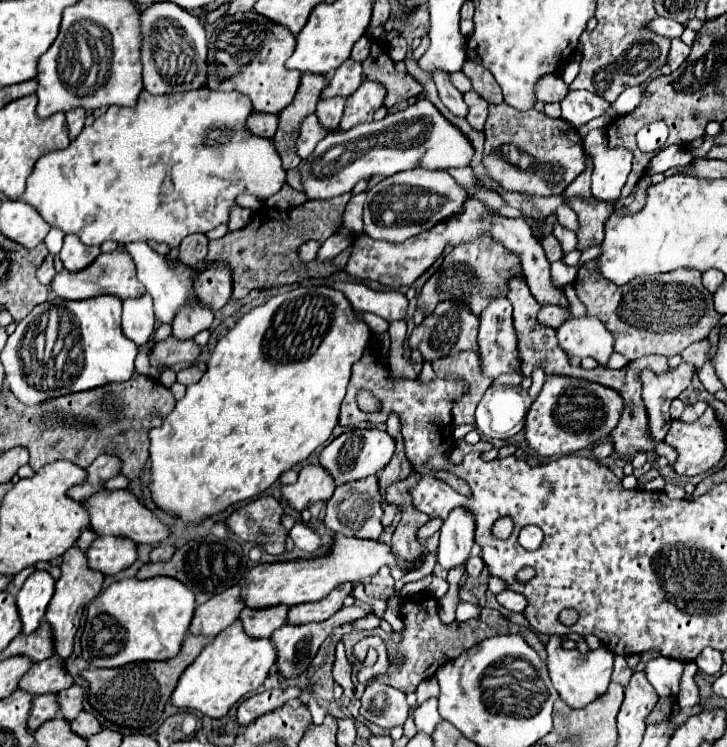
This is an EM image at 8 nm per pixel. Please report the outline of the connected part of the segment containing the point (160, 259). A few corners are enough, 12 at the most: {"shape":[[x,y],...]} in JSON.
{"shape":[[123,243],[159,323],[195,295],[195,269],[169,265],[147,243]]}

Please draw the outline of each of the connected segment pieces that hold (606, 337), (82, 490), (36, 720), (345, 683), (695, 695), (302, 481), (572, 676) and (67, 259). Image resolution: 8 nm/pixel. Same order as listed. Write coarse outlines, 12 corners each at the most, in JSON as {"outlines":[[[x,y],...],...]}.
{"outlines":[[[569,315],[557,339],[569,357],[607,367],[611,333],[597,317]],[[115,455],[97,457],[85,471],[81,485],[67,497],[85,501],[103,489],[103,481],[119,475],[121,461]],[[37,695],[31,701],[27,729],[59,713],[57,695]],[[345,647],[335,649],[333,679],[343,687],[345,697],[353,697],[351,665]],[[685,663],[679,691],[679,707],[699,701],[695,683],[697,665]],[[319,465],[301,469],[281,487],[281,501],[301,513],[327,501],[333,477]],[[546,644],[549,675],[569,707],[607,693],[613,653]],[[65,235],[59,257],[67,271],[91,265],[99,247]]]}

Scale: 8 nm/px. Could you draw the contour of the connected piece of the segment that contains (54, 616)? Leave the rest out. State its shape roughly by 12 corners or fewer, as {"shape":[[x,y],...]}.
{"shape":[[79,547],[63,555],[45,621],[57,657],[69,659],[83,607],[103,575]]}

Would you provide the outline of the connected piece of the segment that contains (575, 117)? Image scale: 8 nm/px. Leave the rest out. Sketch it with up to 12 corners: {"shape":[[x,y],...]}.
{"shape":[[569,90],[561,117],[575,127],[607,113],[609,103],[589,91]]}

